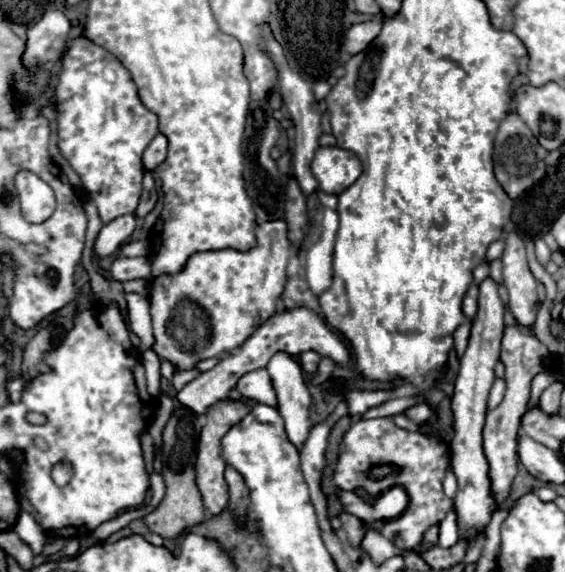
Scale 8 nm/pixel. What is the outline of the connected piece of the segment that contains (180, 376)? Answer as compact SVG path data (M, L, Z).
M190 369L190 371L174 371L174 375L172 375L172 387L174 387L176 391L180 391L186 383L190 383L192 379L196 379L198 375L200 375L198 369Z

